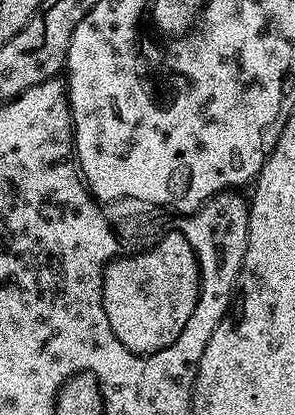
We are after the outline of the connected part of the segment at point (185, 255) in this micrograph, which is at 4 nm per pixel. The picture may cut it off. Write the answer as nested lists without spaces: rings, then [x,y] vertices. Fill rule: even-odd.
[[[182,231],[176,233],[167,233],[159,242],[152,244],[150,247],[142,251],[133,252],[127,261],[119,261],[111,266],[110,273],[107,274],[107,286],[103,294],[103,306],[105,307],[105,315],[109,327],[113,328],[115,319],[119,319],[119,309],[115,309],[115,305],[125,307],[125,311],[135,311],[139,315],[135,315],[135,319],[131,323],[141,325],[143,331],[139,331],[139,337],[143,339],[135,339],[129,343],[135,343],[139,347],[139,355],[143,355],[143,347],[153,347],[153,353],[161,351],[165,347],[175,341],[177,335],[181,335],[181,331],[187,323],[189,323],[189,315],[193,313],[193,306],[189,305],[189,299],[193,303],[197,303],[201,290],[201,261],[197,256],[194,247],[189,243],[189,239],[185,237]],[[165,275],[185,275],[185,285],[157,285],[157,277],[165,277]],[[175,289],[183,289],[193,291],[193,295],[185,295],[185,299],[171,295],[177,293]],[[147,297],[155,297],[155,299],[147,299]],[[149,301],[169,301],[167,305],[151,305]],[[161,309],[161,313],[159,313]]]

